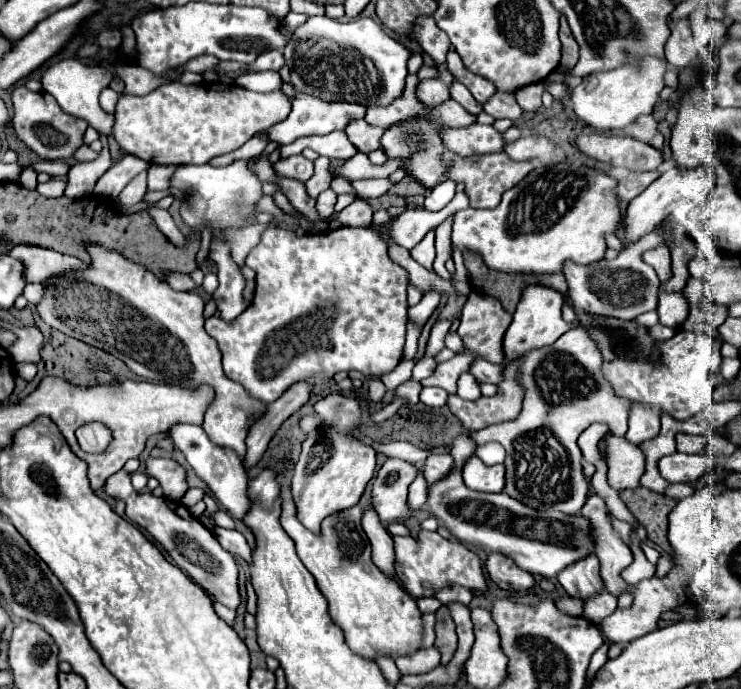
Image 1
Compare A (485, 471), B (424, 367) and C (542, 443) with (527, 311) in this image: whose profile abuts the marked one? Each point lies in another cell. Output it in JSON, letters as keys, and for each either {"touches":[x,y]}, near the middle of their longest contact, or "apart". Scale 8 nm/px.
{"A":"apart","B":"apart","C":{"touches":[556,340]}}

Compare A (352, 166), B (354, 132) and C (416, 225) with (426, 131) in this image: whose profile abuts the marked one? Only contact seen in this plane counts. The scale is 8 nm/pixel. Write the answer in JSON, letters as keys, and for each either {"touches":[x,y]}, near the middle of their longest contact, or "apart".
{"A":{"touches":[398,157]},"B":{"touches":[380,138]},"C":{"touches":[467,197]}}

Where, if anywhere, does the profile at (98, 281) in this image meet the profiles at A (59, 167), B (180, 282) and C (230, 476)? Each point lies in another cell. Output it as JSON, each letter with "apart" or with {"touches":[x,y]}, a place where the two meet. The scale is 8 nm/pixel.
{"A":"apart","B":{"touches":[177,289]},"C":{"touches":[218,444]}}

